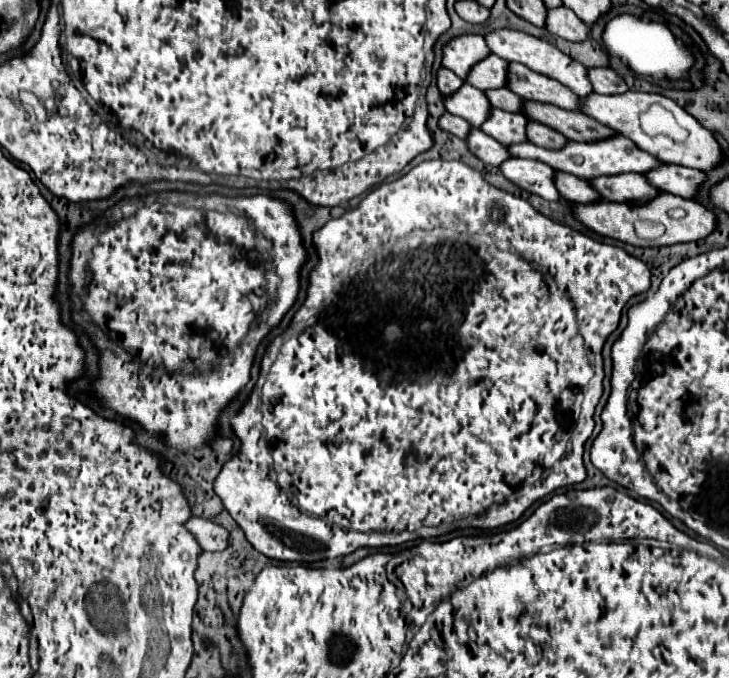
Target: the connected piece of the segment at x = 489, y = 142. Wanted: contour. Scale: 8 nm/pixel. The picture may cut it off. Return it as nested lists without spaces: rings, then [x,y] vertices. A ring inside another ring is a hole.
[[[471,129],[471,137],[467,137],[467,145],[471,149],[471,153],[475,153],[483,163],[499,167],[503,161],[507,161],[509,149],[505,145],[501,145],[499,141],[495,141],[493,137],[485,135],[481,129]]]

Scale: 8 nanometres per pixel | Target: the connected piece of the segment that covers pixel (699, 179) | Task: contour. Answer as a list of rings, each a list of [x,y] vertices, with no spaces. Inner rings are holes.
[[[663,165],[659,173],[647,173],[647,179],[661,191],[679,195],[683,199],[695,199],[699,187],[705,183],[705,173],[679,165]]]

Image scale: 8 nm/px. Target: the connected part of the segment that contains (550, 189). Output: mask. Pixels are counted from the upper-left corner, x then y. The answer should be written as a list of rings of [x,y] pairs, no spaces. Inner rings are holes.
[[[511,157],[501,165],[503,175],[521,189],[535,193],[547,201],[559,201],[561,195],[555,187],[555,171],[539,161]]]

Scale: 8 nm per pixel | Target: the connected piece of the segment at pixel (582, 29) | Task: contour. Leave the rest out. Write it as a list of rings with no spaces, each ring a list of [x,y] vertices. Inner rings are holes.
[[[567,7],[551,9],[547,13],[547,31],[573,43],[589,39],[589,25],[585,25],[579,17],[575,17],[575,13]]]

